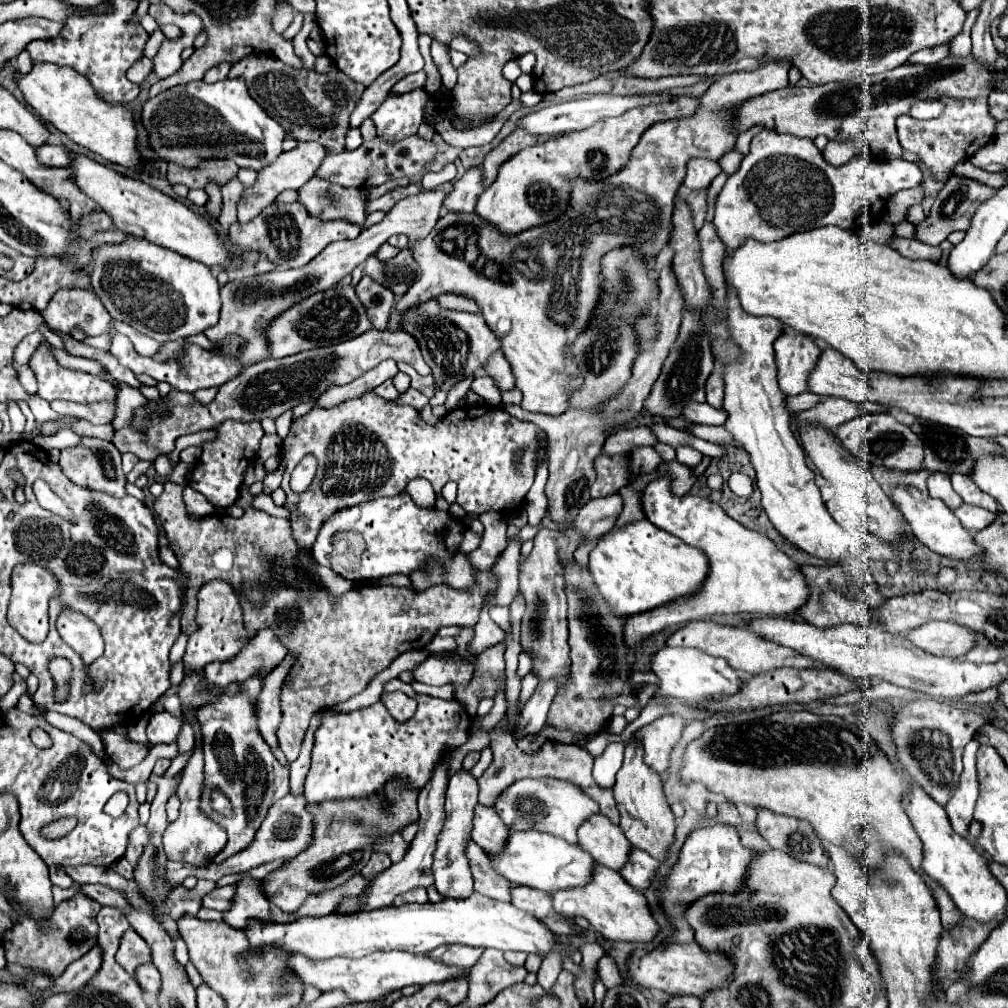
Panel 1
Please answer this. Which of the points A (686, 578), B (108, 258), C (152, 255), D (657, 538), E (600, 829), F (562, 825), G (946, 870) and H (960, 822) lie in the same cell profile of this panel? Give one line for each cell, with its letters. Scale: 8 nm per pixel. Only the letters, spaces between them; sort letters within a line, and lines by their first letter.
A D
B C
E
F
G
H

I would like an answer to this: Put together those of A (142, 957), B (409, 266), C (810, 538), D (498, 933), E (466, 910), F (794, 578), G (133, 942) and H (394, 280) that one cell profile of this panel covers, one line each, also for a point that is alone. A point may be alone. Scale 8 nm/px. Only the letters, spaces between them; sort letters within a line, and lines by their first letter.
A G
B H
C
D E
F

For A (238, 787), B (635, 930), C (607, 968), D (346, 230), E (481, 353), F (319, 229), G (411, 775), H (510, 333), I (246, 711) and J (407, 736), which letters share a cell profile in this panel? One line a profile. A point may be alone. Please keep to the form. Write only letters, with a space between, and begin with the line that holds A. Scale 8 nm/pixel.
A I
B
C
D F
E
G J
H

